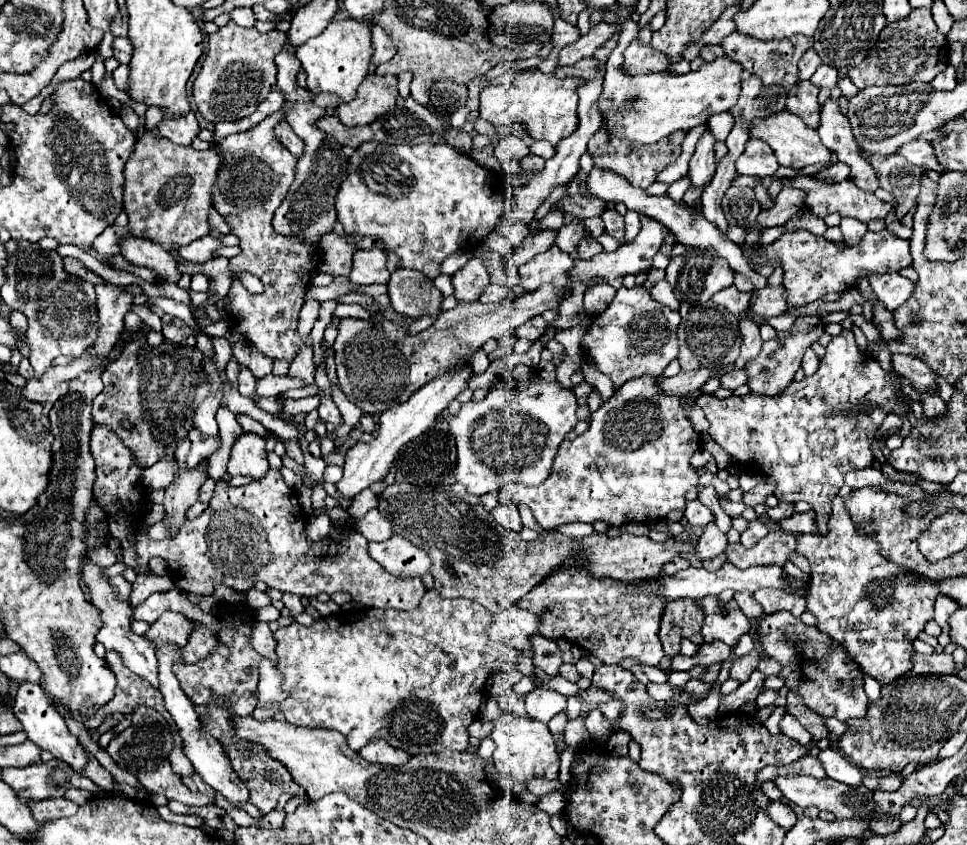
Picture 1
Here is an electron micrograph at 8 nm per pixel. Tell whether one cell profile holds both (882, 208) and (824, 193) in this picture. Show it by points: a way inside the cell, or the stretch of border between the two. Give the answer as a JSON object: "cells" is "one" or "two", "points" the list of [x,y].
{"cells":"one","points":[[839,205]]}

